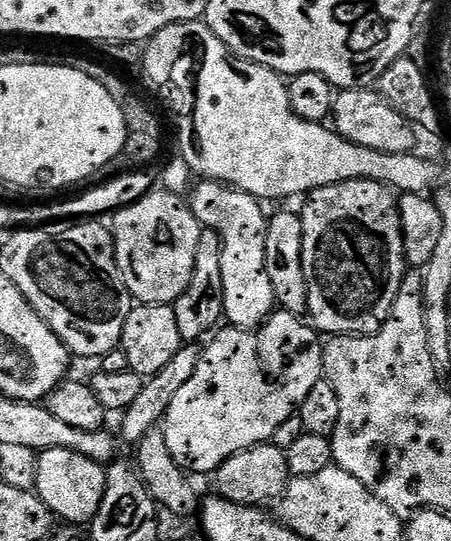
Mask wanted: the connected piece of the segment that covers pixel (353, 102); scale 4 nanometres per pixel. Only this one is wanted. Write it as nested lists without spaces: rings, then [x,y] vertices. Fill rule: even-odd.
[[[367,87],[340,91],[332,103],[330,123],[336,134],[346,141],[366,149],[378,149],[378,153],[406,153],[407,151],[412,151],[415,148],[416,133],[418,134],[417,128],[398,109],[392,107],[379,90]]]

